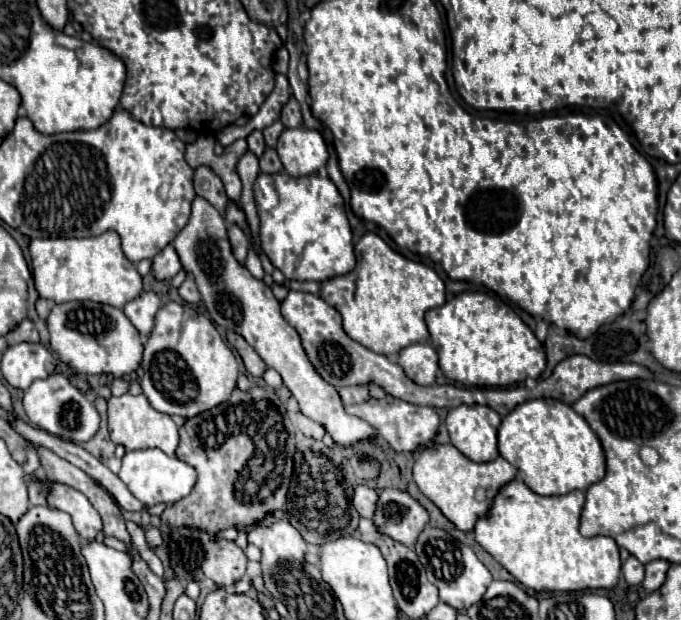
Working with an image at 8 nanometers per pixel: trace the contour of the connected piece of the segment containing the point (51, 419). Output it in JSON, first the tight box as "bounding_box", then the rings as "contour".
{"bounding_box":[24,374,100,442],"contour":[[[52,374],[44,380],[32,382],[32,386],[24,394],[24,410],[28,414],[28,420],[46,430],[52,436],[70,440],[70,442],[88,442],[100,426],[100,416],[96,406],[76,388],[72,382],[62,374]]]}

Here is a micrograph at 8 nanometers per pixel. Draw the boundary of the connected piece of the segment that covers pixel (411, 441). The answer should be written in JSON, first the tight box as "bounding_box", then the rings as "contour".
{"bounding_box":[346,394,440,452],"contour":[[[386,394],[380,400],[368,398],[362,404],[346,406],[346,412],[370,422],[378,430],[378,436],[384,438],[396,452],[414,452],[418,444],[426,444],[428,440],[432,440],[440,426],[440,416],[436,414],[436,410],[432,406],[414,406],[410,402],[402,402],[402,400],[394,398],[390,394]]]}

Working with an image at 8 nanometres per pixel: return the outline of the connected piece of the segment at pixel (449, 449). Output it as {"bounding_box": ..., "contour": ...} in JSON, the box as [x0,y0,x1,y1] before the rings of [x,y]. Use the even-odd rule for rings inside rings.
{"bounding_box":[414,444,516,532],"contour":[[[436,444],[424,450],[414,462],[414,482],[418,484],[420,492],[426,498],[430,498],[440,508],[440,512],[454,526],[458,526],[458,530],[464,530],[464,532],[474,528],[476,520],[488,512],[492,496],[496,496],[496,492],[504,484],[508,484],[514,476],[516,476],[516,468],[508,464],[502,456],[498,456],[492,462],[478,464],[466,458],[452,444]]]}

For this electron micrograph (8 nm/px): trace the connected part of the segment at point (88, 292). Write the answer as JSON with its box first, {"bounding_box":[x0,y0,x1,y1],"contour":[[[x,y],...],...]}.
{"bounding_box":[30,230,142,308],"contour":[[[114,230],[90,238],[32,240],[30,256],[38,294],[56,304],[72,300],[92,300],[122,308],[142,294],[142,276],[138,274],[134,262],[124,256],[120,248],[120,236]]]}

